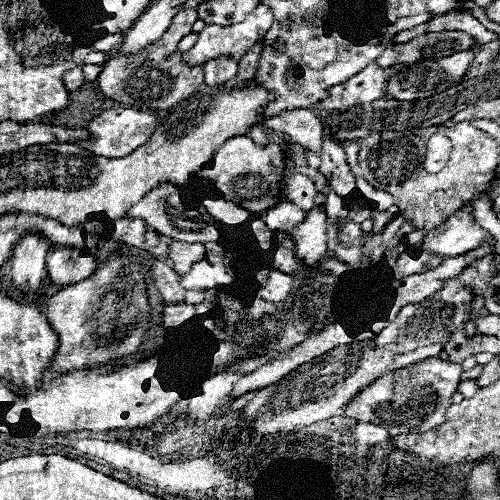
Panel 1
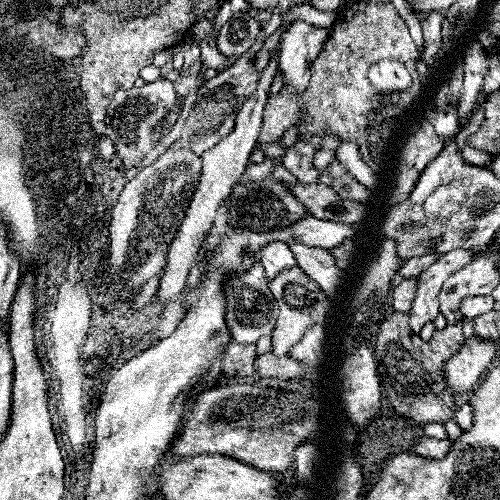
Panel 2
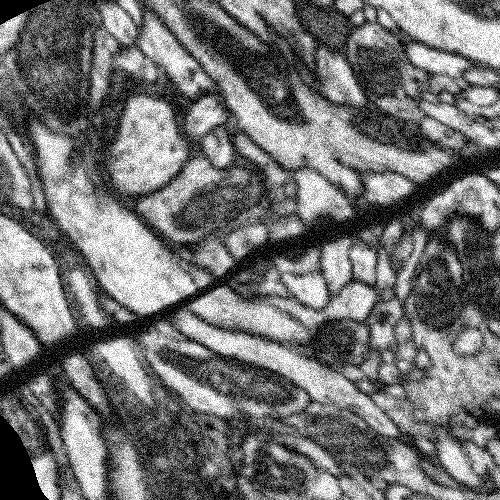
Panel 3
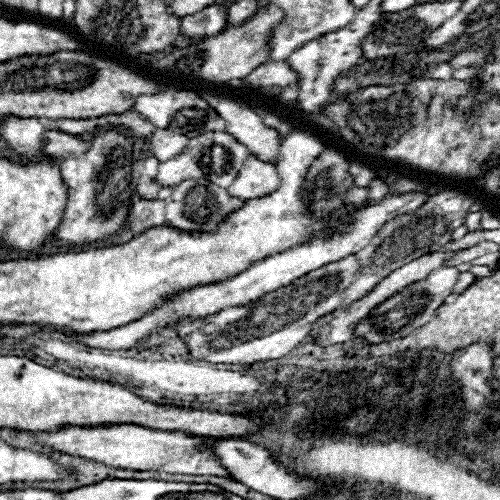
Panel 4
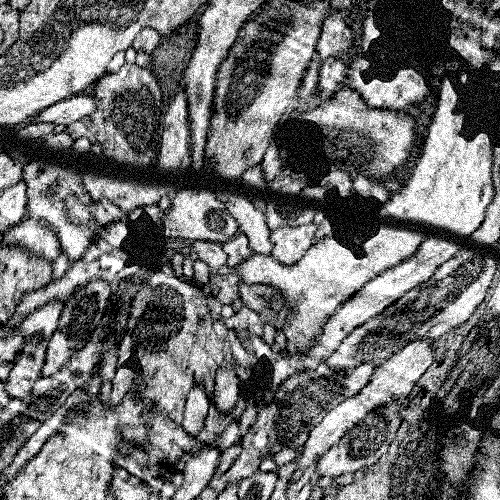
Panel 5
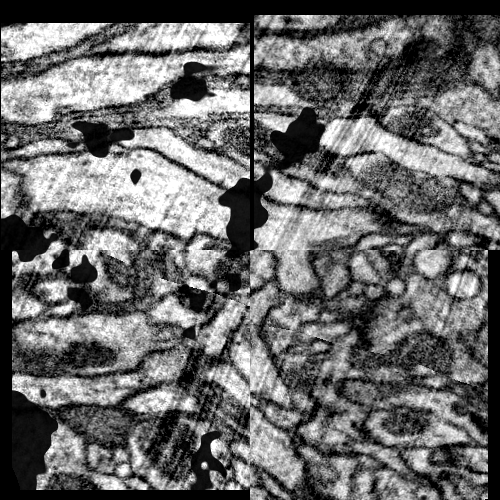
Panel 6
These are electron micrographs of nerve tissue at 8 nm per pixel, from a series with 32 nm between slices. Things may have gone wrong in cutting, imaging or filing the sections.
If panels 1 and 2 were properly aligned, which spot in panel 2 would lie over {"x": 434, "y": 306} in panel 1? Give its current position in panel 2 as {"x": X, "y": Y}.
{"x": 229, "y": 102}

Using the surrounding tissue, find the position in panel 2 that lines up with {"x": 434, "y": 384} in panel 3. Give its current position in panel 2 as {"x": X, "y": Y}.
{"x": 335, "y": 125}

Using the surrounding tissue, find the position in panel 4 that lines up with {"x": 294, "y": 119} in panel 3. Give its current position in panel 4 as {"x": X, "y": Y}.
{"x": 86, "y": 80}

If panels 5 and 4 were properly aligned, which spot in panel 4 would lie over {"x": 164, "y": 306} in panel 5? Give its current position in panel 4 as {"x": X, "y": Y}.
{"x": 375, "y": 120}

